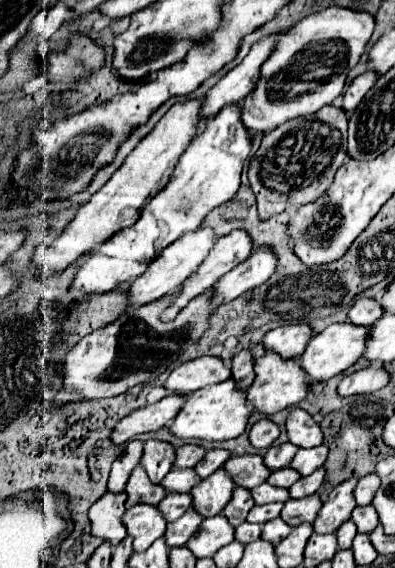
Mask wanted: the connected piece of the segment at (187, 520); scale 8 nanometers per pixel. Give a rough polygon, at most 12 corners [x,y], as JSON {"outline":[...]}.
{"outline":[[190,508],[164,532],[168,548],[184,546],[204,518]]}

